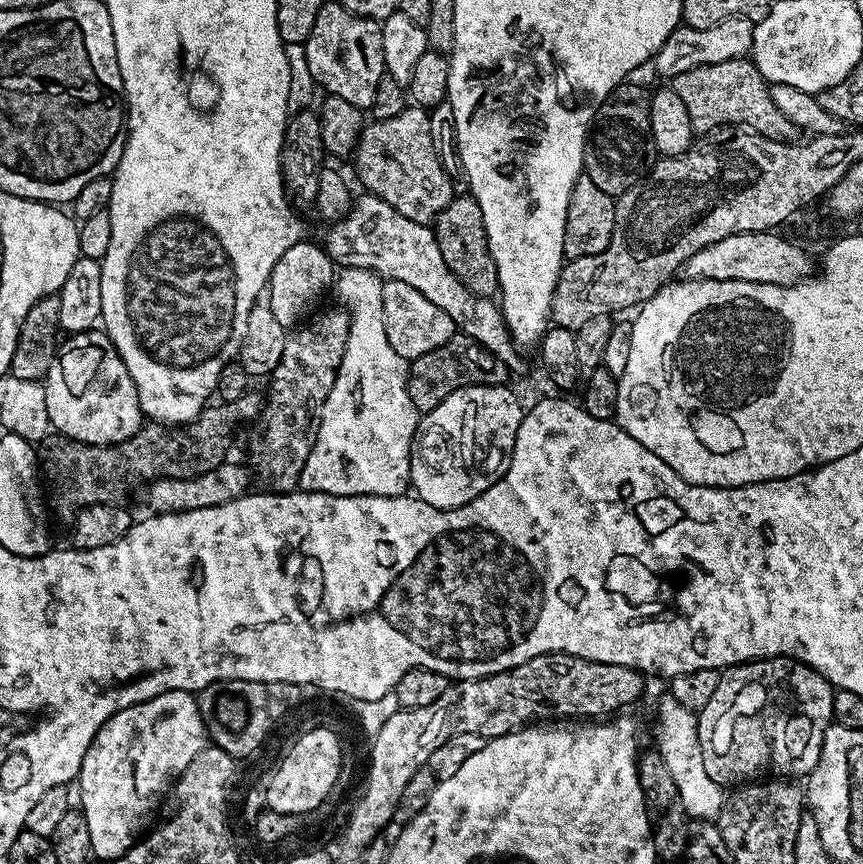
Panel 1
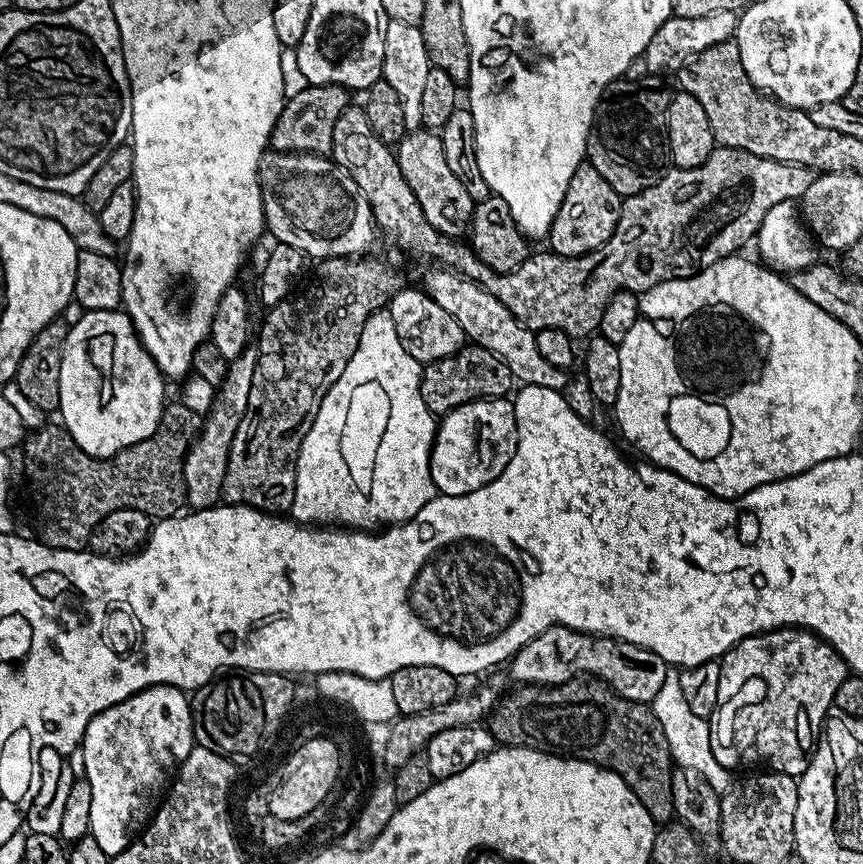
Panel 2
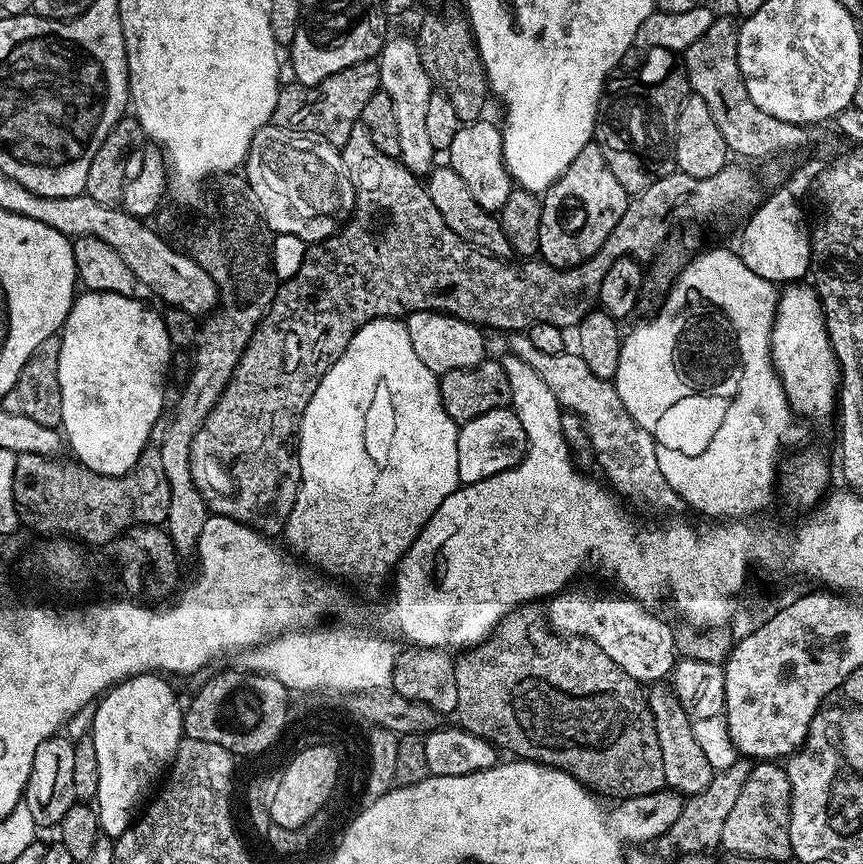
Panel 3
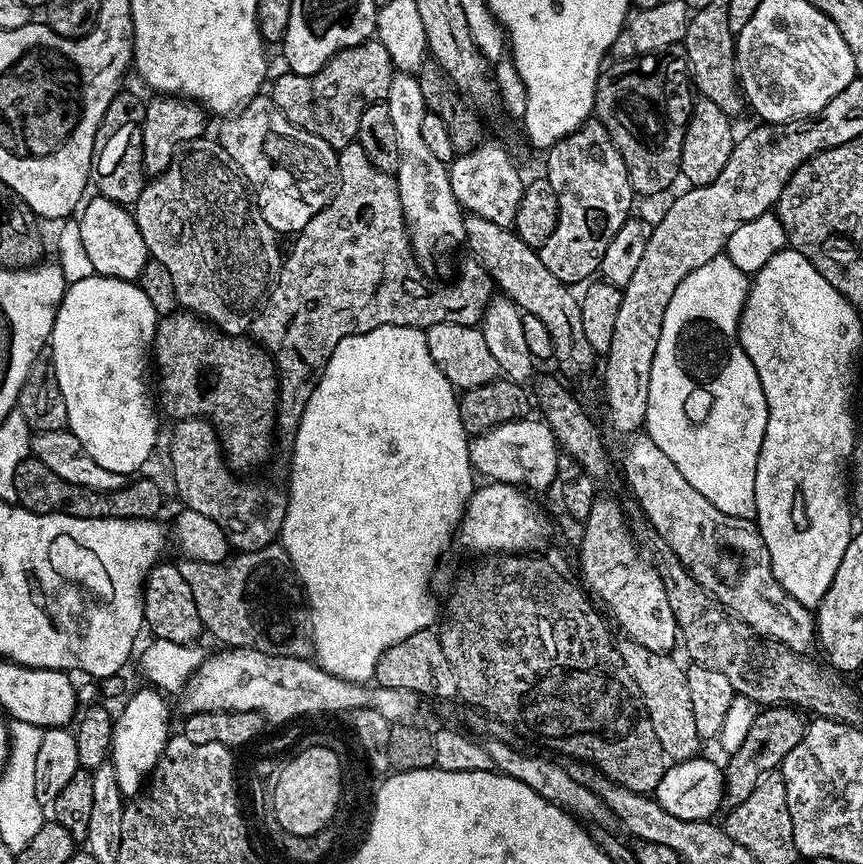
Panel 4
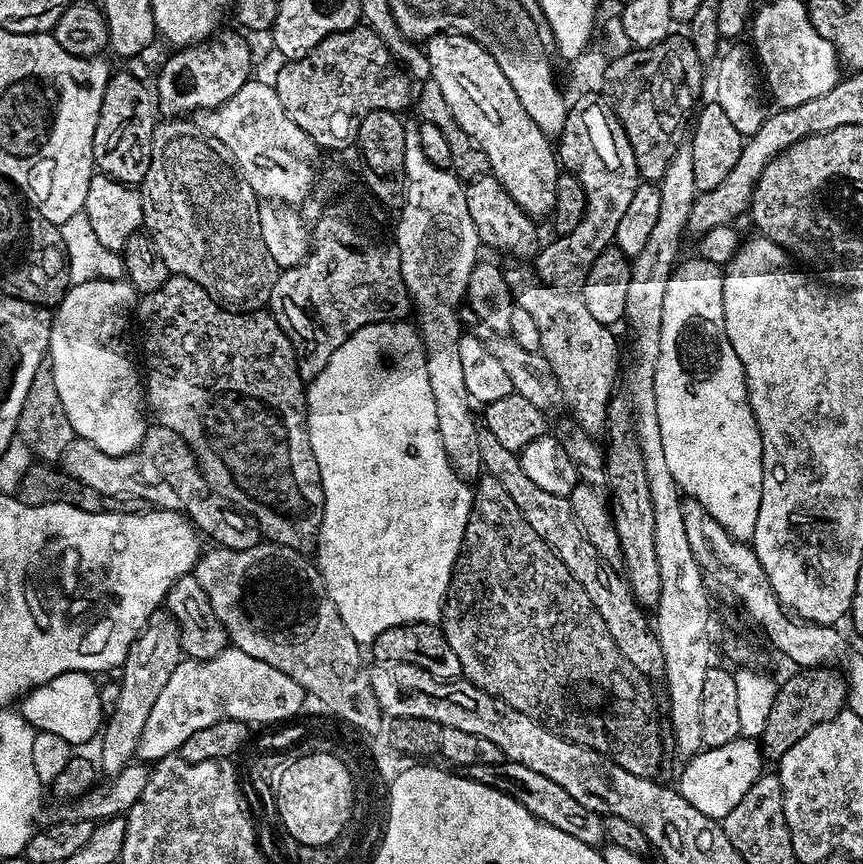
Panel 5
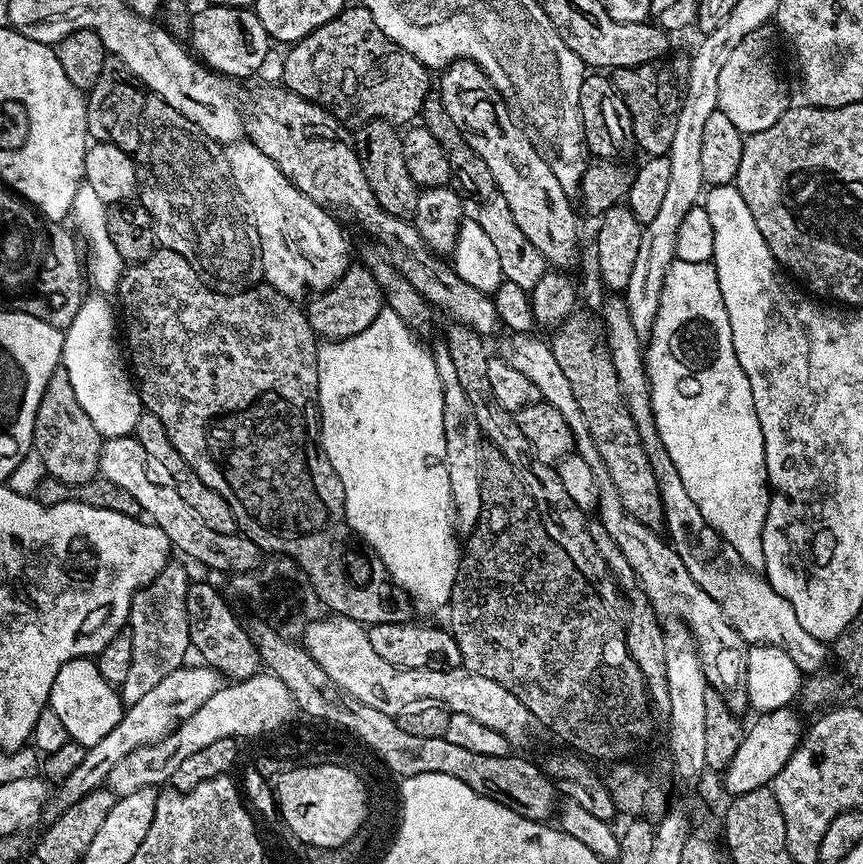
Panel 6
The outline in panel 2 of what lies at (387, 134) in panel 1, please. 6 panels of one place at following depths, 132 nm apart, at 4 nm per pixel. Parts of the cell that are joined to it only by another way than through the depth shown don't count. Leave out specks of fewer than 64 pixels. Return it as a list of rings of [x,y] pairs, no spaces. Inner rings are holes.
[[[412,130],[405,135],[395,149],[396,161],[406,178],[407,185],[418,198],[418,206],[422,206],[422,214],[426,214],[426,222],[434,226],[442,236],[460,238],[472,223],[474,201],[466,194],[466,186],[454,178],[454,170],[446,163],[446,154],[442,150],[439,135],[432,130]]]

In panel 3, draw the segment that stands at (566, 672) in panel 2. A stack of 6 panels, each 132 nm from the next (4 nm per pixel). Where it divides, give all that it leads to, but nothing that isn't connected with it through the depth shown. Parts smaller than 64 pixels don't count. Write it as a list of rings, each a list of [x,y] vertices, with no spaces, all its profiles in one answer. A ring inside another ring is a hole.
[[[565,590],[549,599],[546,607],[546,619],[548,627],[553,632],[567,638],[569,636],[580,636],[584,640],[589,640],[598,645],[630,678],[634,678],[641,686],[652,686],[669,675],[675,668],[678,659],[678,649],[676,647],[677,633],[672,632],[672,628],[664,620],[659,620],[641,601],[620,596],[595,596],[592,592],[572,592]]]

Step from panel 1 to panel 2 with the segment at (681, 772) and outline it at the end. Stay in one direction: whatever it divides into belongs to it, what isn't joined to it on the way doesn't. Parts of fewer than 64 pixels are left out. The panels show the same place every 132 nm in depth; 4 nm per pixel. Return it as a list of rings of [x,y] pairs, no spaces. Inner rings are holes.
[[[670,670],[666,674],[666,682],[662,682],[662,690],[658,690],[650,707],[654,718],[658,718],[658,726],[662,726],[662,734],[666,734],[666,742],[670,746],[673,761],[681,769],[706,781],[715,792],[721,794],[727,792],[734,780],[733,773],[729,769],[723,768],[718,762],[718,758],[714,758],[712,729],[709,721],[705,717],[693,714],[690,706],[686,706],[686,702],[682,698],[679,671]]]

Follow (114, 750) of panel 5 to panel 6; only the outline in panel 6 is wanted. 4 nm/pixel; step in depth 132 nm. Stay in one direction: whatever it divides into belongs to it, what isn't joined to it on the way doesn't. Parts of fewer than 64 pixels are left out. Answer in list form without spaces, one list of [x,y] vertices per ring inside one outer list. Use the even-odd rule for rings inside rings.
[[[170,562],[150,583],[139,589],[132,600],[127,622],[132,638],[132,658],[126,682],[122,686],[125,705],[138,702],[157,686],[162,678],[186,664],[184,655],[190,652],[186,618],[186,594],[189,583],[187,570],[176,562]]]

